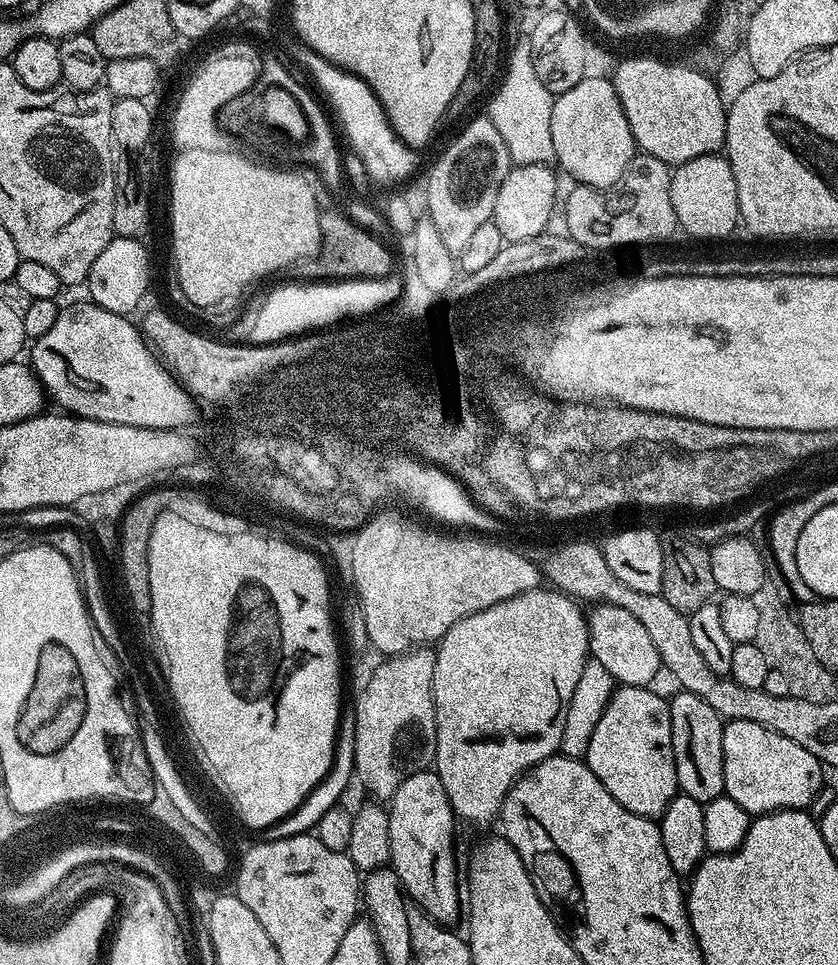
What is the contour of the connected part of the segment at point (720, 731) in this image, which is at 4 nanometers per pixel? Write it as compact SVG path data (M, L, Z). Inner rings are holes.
M677 691L676 697L671 697L668 709L670 710L670 722L672 723L672 745L674 746L674 758L676 759L676 783L683 795L694 798L698 803L706 805L714 798L724 795L724 751L722 750L722 738L724 737L725 721L698 694Z

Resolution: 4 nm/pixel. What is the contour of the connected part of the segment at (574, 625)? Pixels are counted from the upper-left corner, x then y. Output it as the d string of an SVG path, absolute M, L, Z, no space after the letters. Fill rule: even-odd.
M548 586L535 588L532 592L523 592L509 600L498 602L481 612L470 614L450 630L435 645L436 661L434 662L434 702L436 703L436 758L434 771L446 790L446 798L450 802L453 813L460 816L468 824L488 824L495 821L500 815L500 807L504 805L506 794L517 780L533 768L538 762L542 762L547 756L555 756L560 752L560 743L564 737L566 726L566 714L570 706L570 698L574 698L574 686L578 686L578 678L582 678L582 670L586 667L590 653L588 650L588 621L585 609L573 597Z

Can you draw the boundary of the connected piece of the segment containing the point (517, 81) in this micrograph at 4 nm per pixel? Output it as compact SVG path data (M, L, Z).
M526 38L507 53L508 69L503 69L504 78L495 92L489 106L488 119L498 126L498 134L502 134L507 149L515 165L545 164L555 159L553 138L550 134L550 119L553 118L554 95L542 82L538 82L538 74L534 74L534 62L530 54L530 42Z

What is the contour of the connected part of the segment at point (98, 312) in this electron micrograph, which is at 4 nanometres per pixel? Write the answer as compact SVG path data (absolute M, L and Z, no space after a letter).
M91 302L76 304L73 308L65 307L58 314L54 326L50 326L49 332L31 341L30 367L44 387L47 399L51 403L53 400L57 404L55 407L65 413L130 427L183 429L183 424L195 418L197 401L157 359L141 329L130 321L127 315L111 313Z

